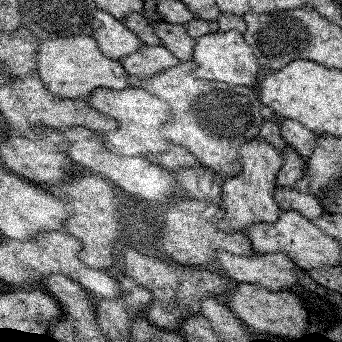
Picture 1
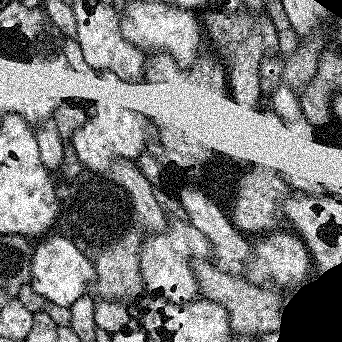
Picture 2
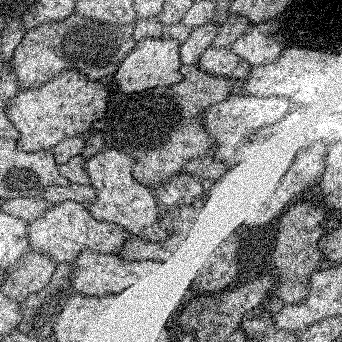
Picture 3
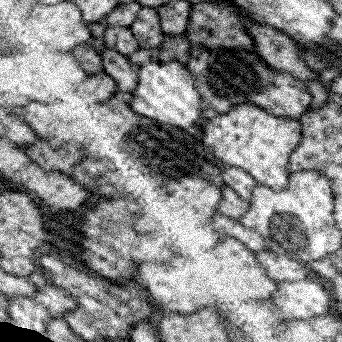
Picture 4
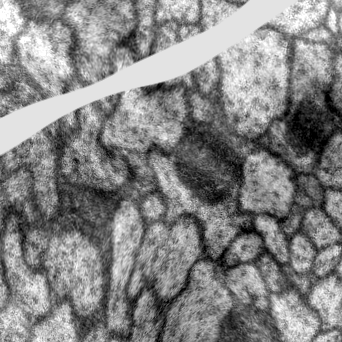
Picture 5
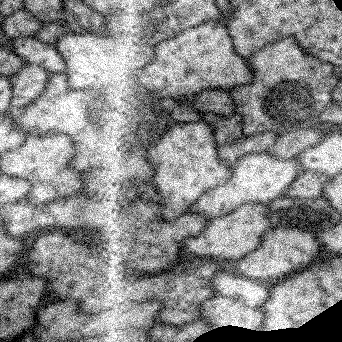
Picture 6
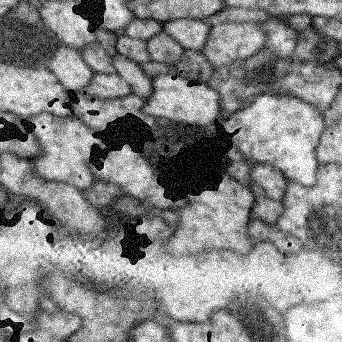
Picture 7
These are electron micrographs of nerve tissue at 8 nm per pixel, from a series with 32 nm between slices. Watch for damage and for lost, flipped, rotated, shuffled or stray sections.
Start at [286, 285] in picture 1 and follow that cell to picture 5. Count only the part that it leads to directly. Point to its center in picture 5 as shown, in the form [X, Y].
[41, 61]

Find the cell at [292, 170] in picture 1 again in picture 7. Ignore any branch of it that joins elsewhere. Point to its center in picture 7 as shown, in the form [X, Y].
[265, 210]

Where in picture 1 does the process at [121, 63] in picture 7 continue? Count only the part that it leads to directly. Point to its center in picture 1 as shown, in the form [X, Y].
[173, 37]

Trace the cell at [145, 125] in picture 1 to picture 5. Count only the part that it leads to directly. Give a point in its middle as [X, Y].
[173, 252]

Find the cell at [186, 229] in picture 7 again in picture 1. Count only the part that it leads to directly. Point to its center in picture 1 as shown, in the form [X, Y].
[253, 197]

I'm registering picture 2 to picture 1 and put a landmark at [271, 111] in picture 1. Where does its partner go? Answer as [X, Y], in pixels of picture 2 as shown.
[56, 189]

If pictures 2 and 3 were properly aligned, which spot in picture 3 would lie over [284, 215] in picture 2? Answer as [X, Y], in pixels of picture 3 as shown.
[321, 234]

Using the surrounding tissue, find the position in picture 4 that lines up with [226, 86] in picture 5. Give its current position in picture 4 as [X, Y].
[232, 159]

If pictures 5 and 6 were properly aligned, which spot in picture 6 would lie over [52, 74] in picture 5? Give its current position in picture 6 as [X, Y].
[218, 236]

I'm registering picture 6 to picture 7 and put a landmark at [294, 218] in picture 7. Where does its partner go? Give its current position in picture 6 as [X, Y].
[253, 120]

